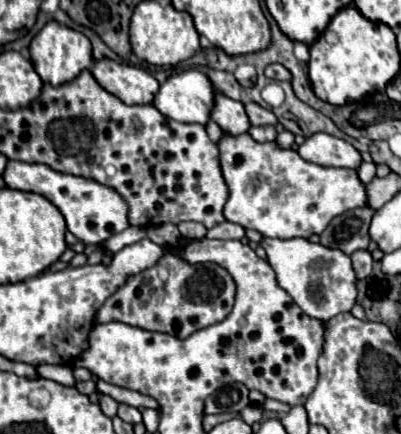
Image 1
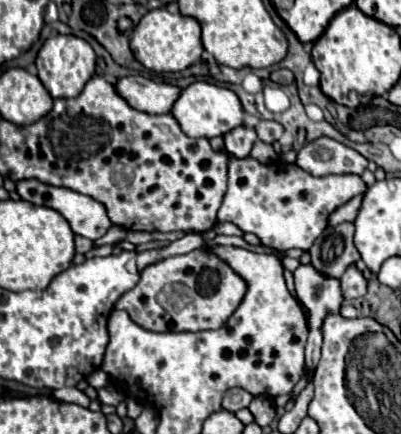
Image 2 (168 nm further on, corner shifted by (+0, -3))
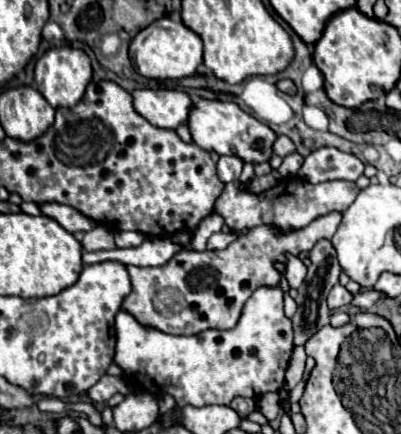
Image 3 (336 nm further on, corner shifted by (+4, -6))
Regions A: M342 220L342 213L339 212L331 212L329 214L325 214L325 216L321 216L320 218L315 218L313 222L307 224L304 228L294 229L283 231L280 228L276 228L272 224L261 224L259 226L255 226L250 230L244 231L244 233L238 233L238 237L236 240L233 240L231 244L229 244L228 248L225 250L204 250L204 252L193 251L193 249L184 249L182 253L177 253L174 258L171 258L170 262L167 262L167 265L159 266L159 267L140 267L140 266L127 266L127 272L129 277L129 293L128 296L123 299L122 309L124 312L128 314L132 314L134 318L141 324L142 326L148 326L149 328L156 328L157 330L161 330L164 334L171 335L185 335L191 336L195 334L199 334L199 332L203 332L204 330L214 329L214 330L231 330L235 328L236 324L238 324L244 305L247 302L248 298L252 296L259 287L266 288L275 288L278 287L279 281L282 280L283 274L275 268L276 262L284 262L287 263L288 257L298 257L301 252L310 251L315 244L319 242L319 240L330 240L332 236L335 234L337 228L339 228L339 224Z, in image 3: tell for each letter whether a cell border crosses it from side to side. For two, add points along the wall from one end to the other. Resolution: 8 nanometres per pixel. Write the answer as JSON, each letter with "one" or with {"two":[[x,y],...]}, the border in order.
{"A":"one"}

